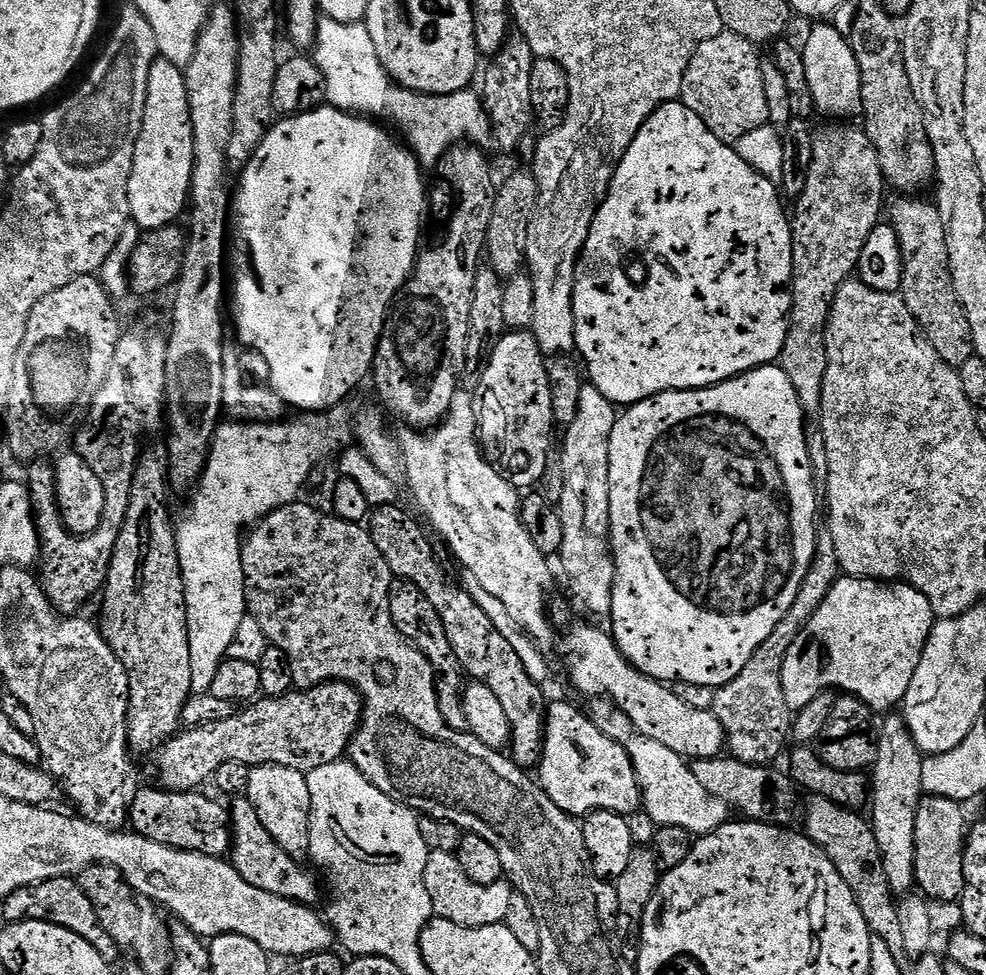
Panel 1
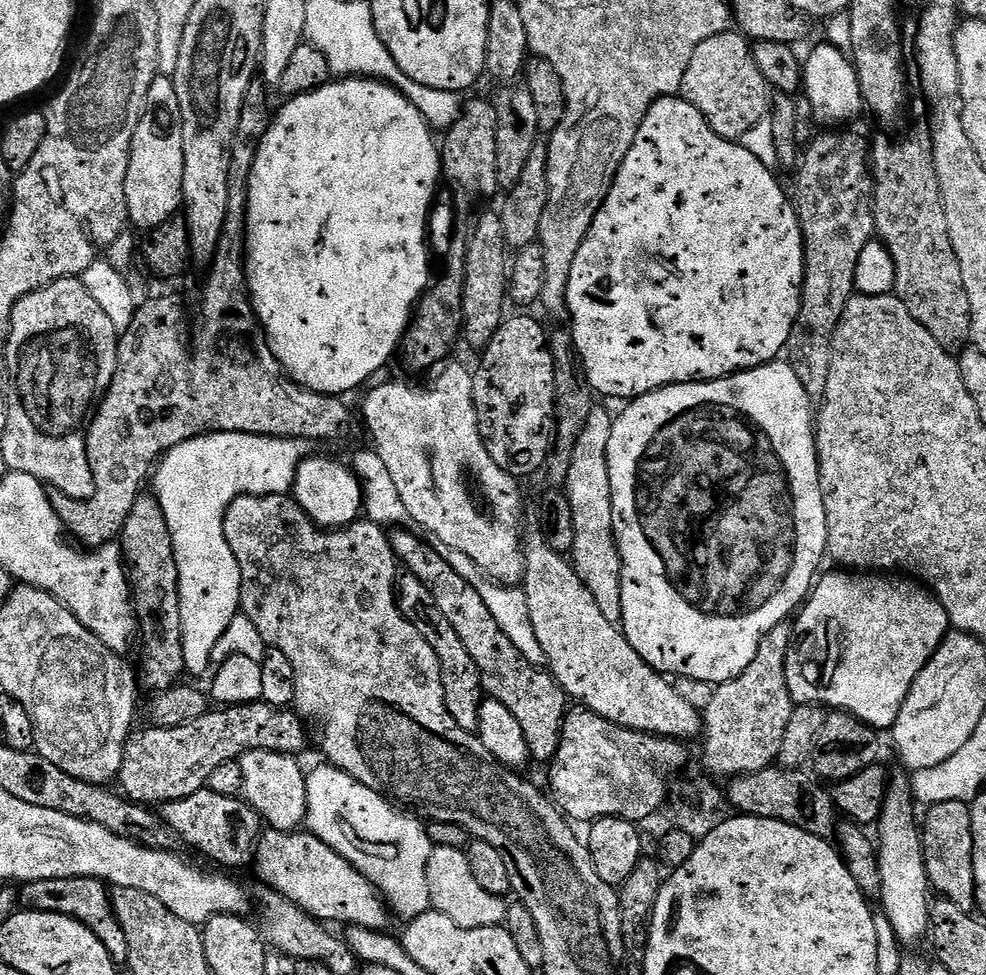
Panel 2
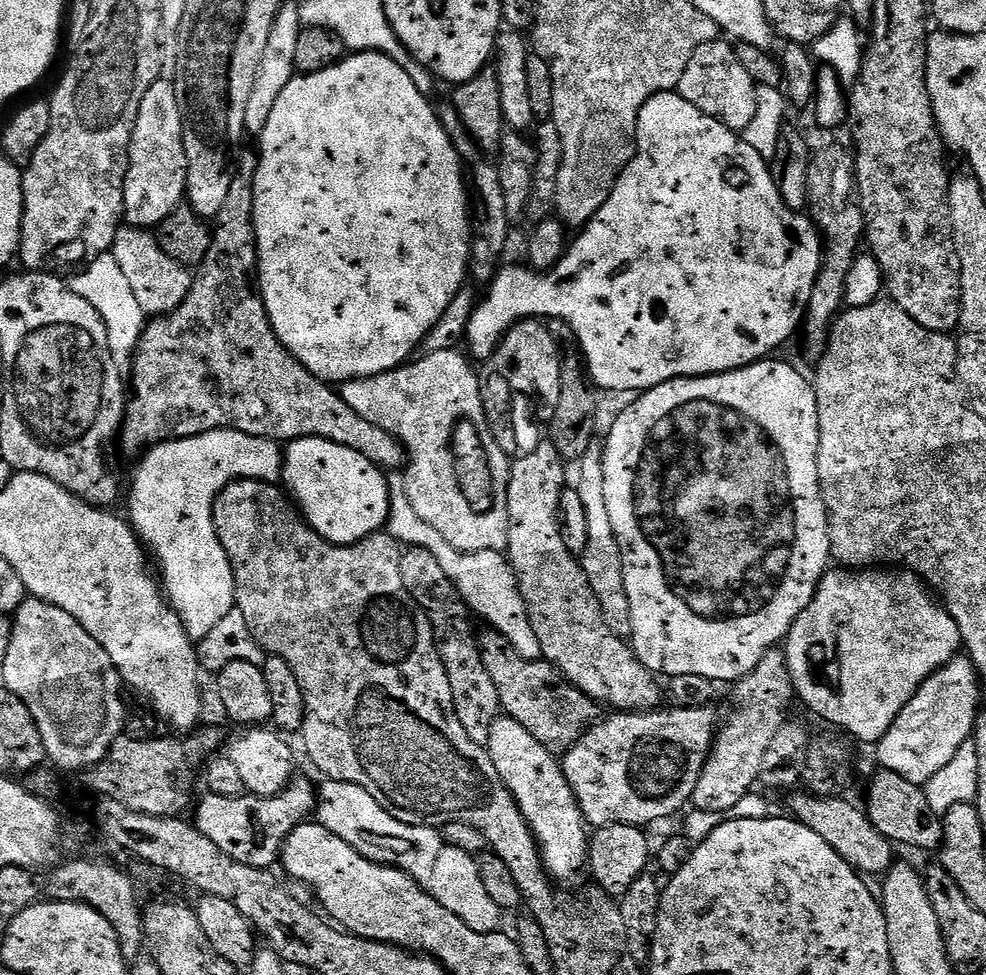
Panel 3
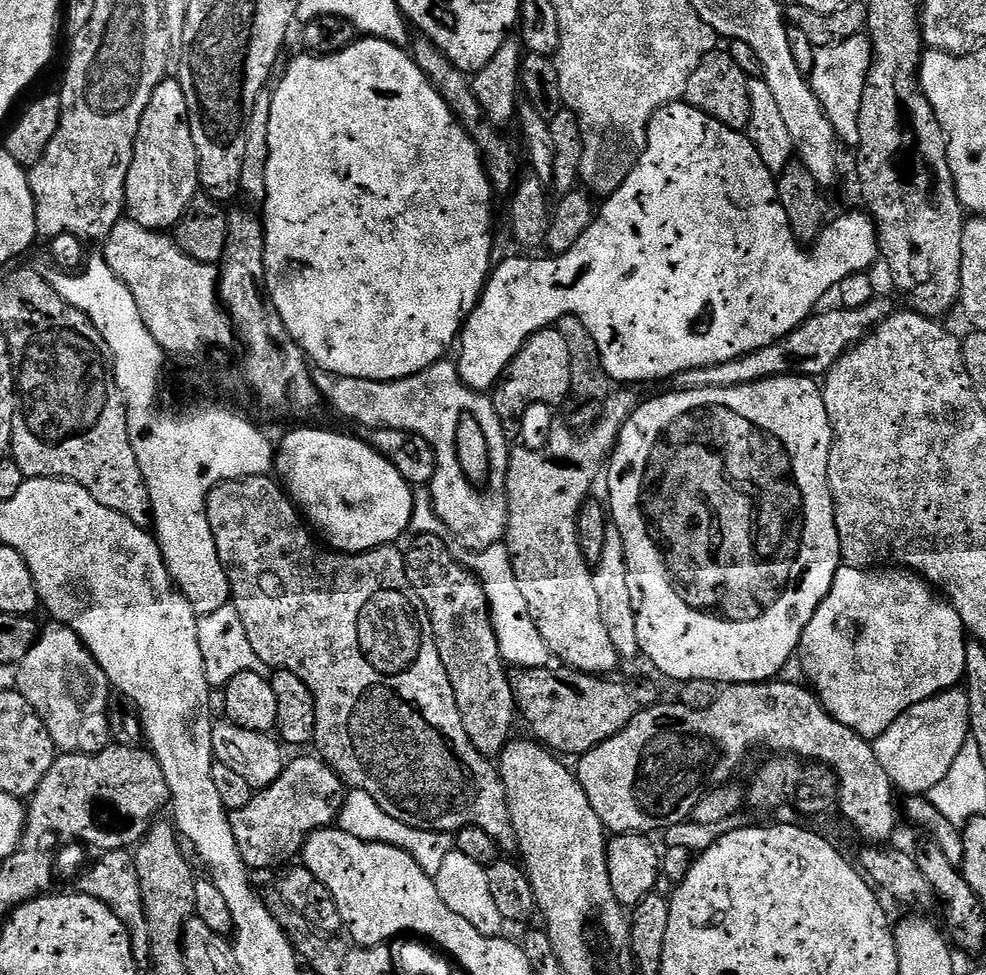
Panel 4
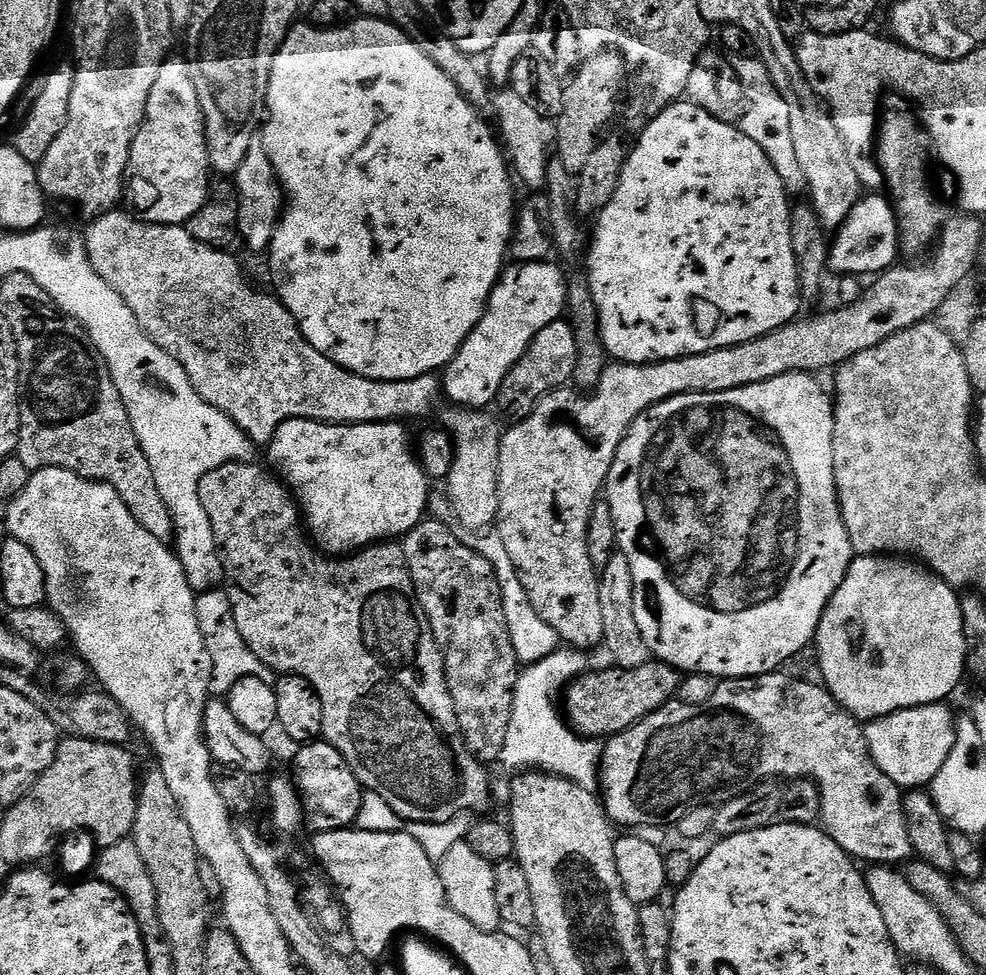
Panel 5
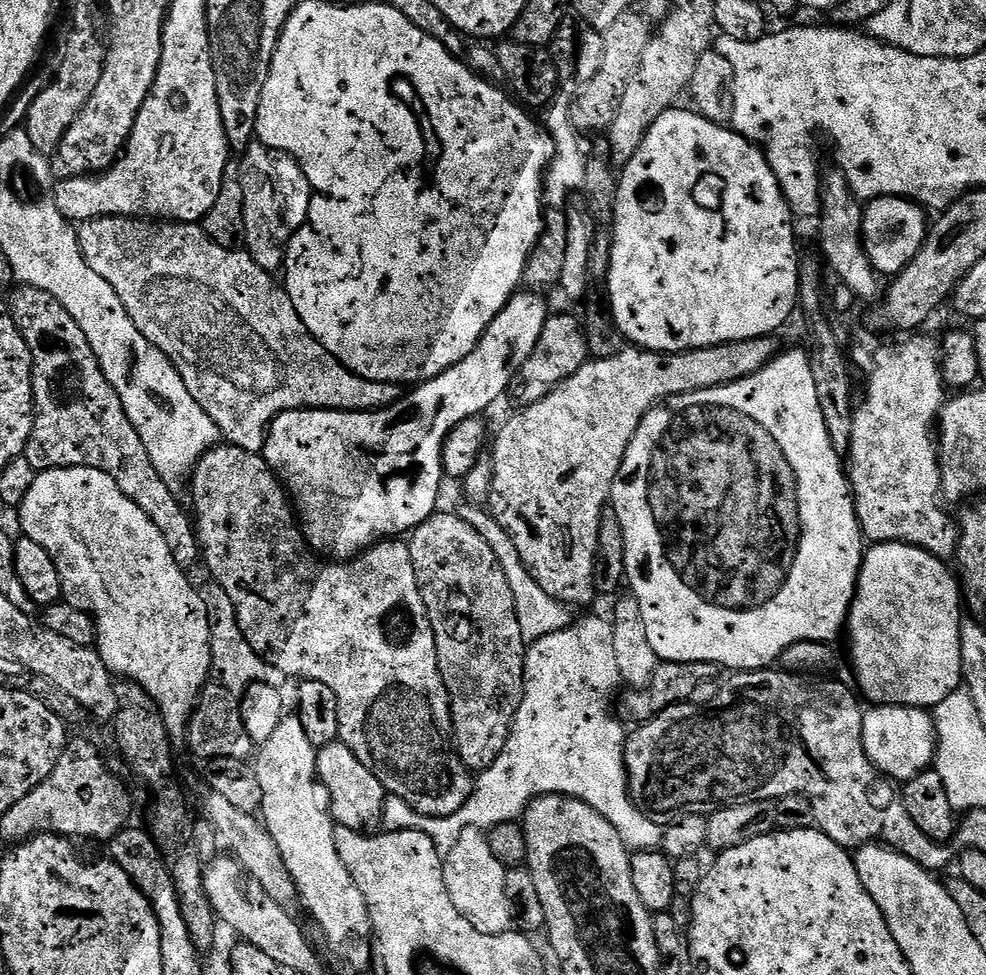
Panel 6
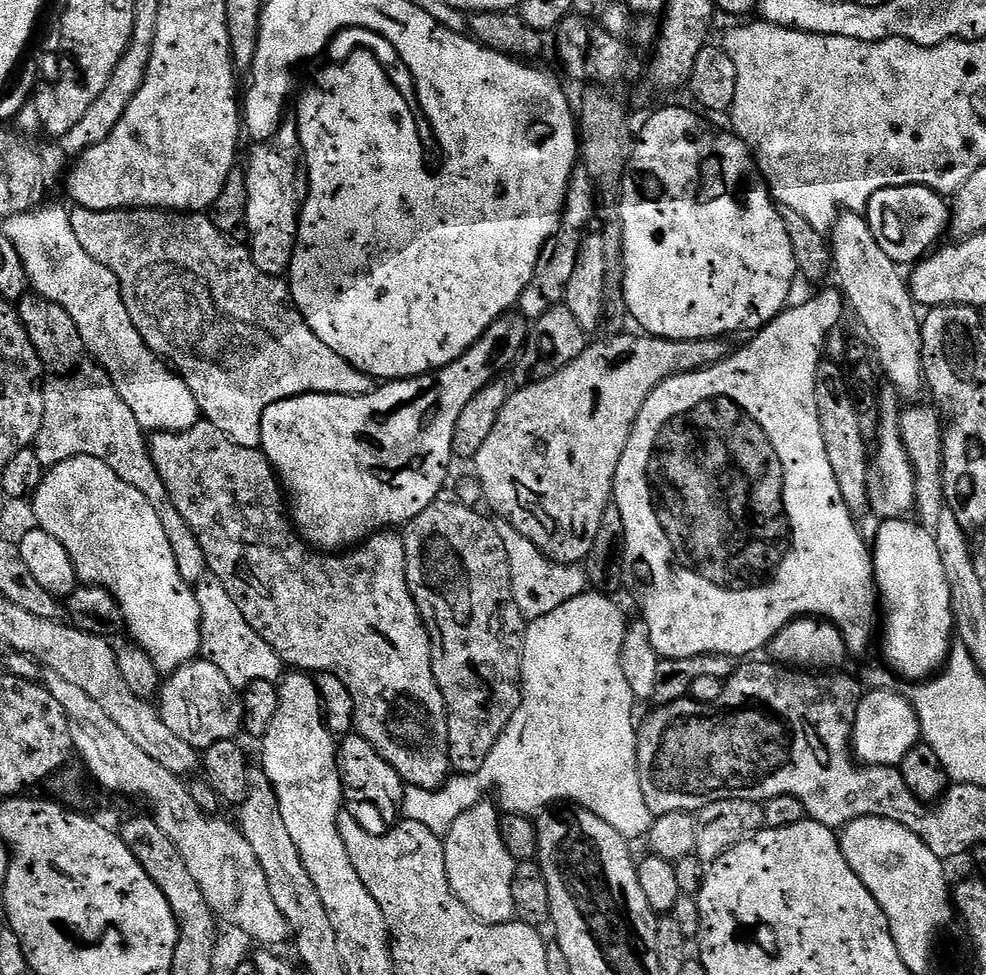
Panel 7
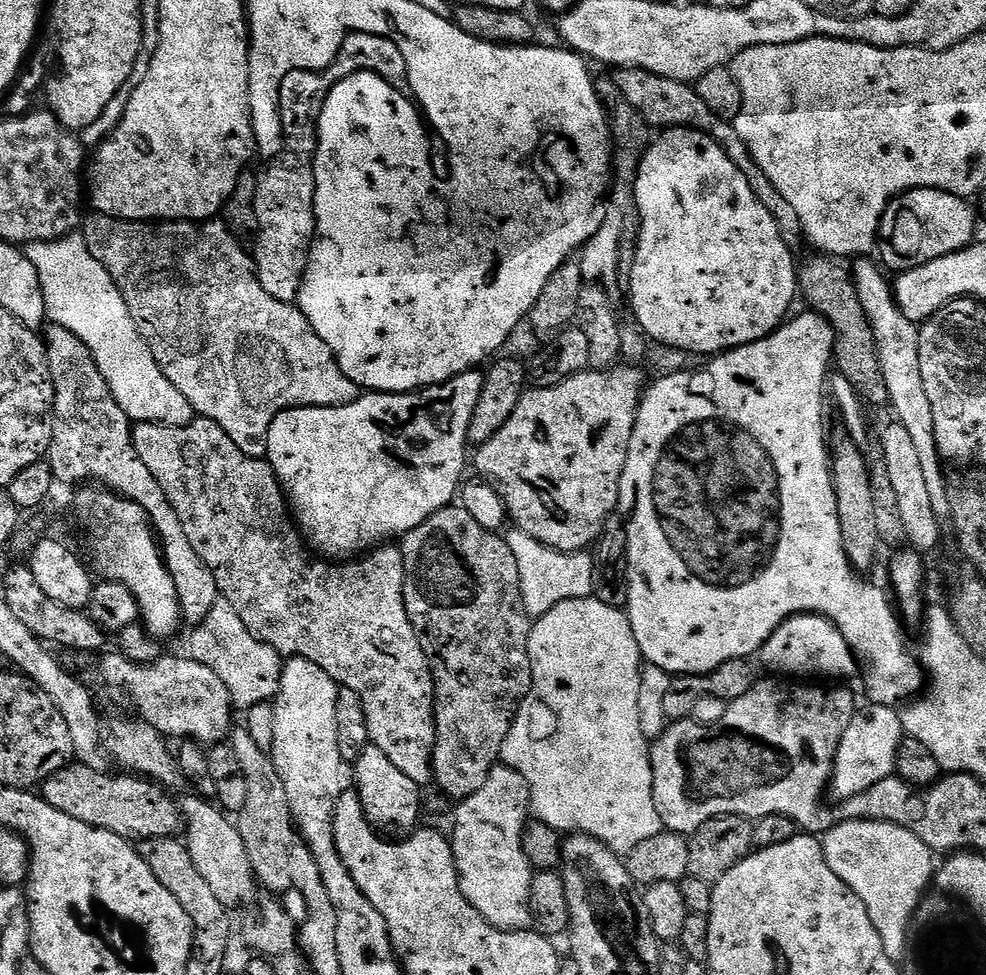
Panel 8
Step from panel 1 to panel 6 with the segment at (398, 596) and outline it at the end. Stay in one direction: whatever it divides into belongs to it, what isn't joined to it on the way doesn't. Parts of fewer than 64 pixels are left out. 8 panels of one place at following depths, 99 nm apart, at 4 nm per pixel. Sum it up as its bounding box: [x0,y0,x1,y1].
[407,510,526,774]

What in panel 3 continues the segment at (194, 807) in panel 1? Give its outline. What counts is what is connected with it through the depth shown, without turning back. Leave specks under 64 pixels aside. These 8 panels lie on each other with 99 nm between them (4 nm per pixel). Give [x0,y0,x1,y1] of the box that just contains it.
[194,779,318,869]

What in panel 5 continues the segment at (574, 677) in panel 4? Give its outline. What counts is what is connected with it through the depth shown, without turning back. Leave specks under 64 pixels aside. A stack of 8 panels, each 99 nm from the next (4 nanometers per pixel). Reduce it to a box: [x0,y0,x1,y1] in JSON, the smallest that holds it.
[562,658,681,738]

